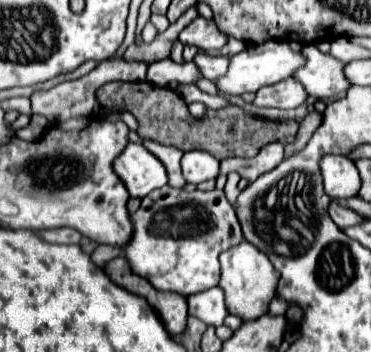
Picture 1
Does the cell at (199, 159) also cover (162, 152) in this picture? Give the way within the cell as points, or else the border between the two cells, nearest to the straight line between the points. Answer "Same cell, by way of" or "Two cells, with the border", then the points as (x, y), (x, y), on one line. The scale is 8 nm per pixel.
Two cells, with the border (184, 153), (181, 160), (181, 168), (184, 179), (187, 179), (188, 183)

